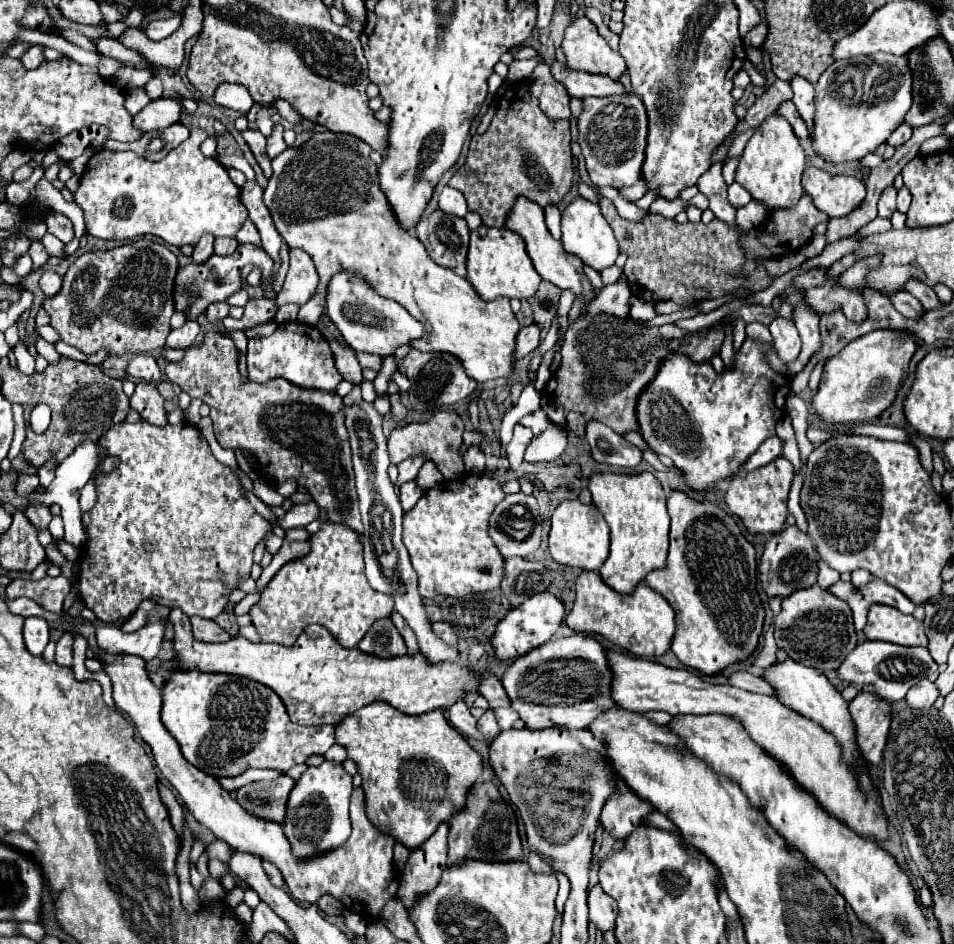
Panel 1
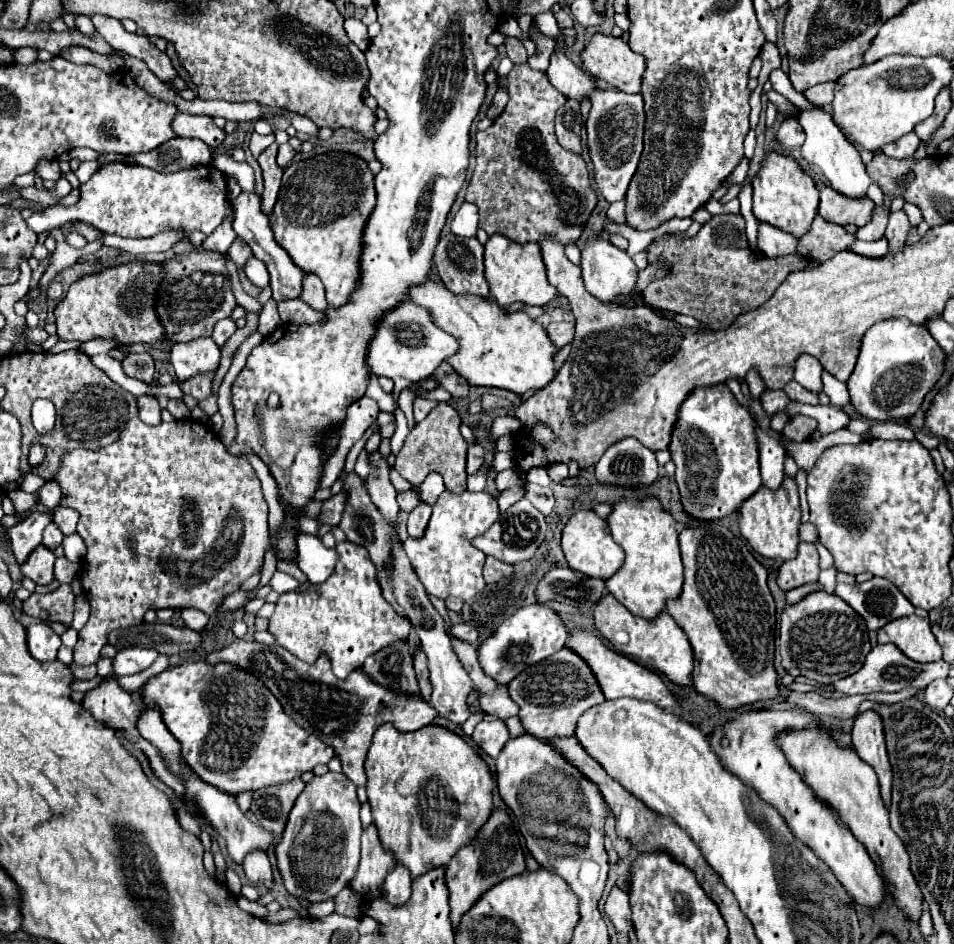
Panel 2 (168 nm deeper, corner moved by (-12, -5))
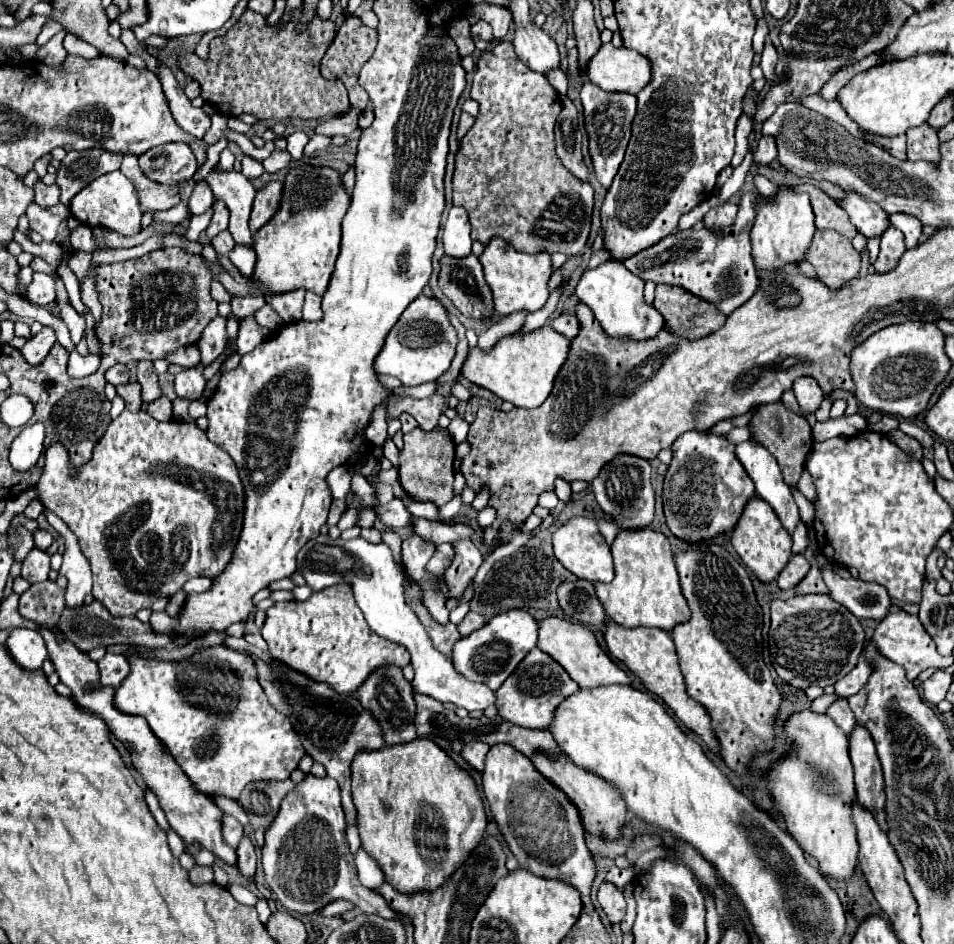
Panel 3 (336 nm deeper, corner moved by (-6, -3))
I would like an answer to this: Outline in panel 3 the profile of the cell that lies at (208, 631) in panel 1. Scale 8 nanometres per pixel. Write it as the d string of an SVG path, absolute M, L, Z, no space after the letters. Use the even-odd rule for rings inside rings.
M92 602L92 604L84 604L76 610L64 610L62 612L62 620L58 624L58 628L66 634L66 638L76 646L80 648L82 652L90 652L92 648L98 648L98 646L110 646L110 644L140 644L140 646L146 646L146 648L166 648L170 644L170 636L168 634L158 634L152 630L150 624L144 624L140 622L138 618L130 618L130 616L124 616L124 618L114 618L110 616L110 612L98 604L98 602Z

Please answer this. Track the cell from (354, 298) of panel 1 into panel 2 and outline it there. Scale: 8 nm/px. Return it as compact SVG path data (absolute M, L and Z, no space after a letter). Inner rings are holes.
M404 302L396 307L396 310L386 312L382 322L378 324L376 336L372 338L370 350L368 350L368 368L376 376L386 376L394 380L394 398L398 398L398 392L412 386L414 382L420 382L428 378L436 366L440 366L446 358L456 354L458 342L444 330L440 330L434 322L428 310L422 306L416 306L414 302Z

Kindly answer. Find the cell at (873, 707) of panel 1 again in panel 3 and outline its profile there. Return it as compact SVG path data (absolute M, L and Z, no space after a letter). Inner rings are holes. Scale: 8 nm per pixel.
M860 724L854 726L850 734L850 758L854 764L854 780L856 780L856 796L866 802L876 814L882 830L888 830L886 810L884 810L884 778L882 766L874 748L874 740L866 728Z

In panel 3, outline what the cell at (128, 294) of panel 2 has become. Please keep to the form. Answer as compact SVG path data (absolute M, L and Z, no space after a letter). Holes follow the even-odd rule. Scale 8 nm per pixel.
M44 326L36 336L32 336L26 346L20 350L24 354L24 358L30 362L30 364L40 364L46 354L50 352L50 348L56 344L56 332L54 328L48 328Z

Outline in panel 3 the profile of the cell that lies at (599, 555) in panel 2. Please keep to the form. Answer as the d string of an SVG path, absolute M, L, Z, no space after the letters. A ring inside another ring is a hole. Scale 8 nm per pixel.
M586 516L570 518L566 524L562 524L554 532L552 542L554 542L554 556L574 576L590 580L590 582L610 582L614 578L614 560L610 554L610 546L600 534L596 520L586 518Z

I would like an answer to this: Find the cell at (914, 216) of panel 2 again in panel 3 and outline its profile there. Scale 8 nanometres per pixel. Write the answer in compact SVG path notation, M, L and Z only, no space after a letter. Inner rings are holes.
M896 212L896 214L890 216L890 224L904 234L904 238L906 238L906 248L914 248L914 246L918 244L918 238L920 238L920 234L922 234L922 222L918 222L916 216Z

